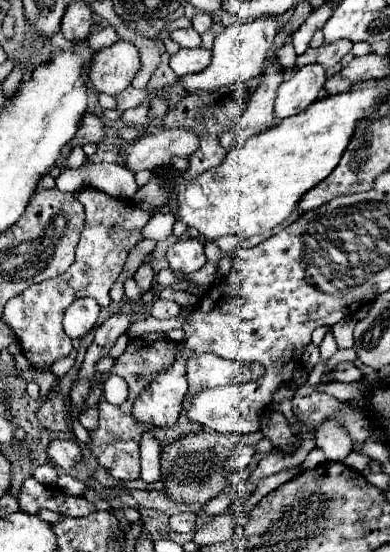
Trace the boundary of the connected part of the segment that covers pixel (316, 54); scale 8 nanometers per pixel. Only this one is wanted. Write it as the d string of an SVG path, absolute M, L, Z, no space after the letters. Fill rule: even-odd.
M338 40L338 42L332 42L332 44L322 44L320 48L308 48L302 56L298 56L296 68L304 66L304 64L318 62L328 70L328 68L336 66L350 52L350 48L352 48L352 42L346 42L346 40Z

